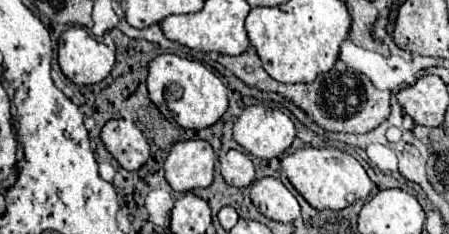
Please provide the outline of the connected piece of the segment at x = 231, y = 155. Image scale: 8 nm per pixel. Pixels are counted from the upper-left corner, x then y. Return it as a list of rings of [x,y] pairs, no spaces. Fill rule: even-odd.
[[[234,149],[228,151],[224,159],[220,157],[220,165],[222,165],[222,177],[228,185],[246,187],[254,181],[254,165],[250,157],[242,151],[234,151]]]

